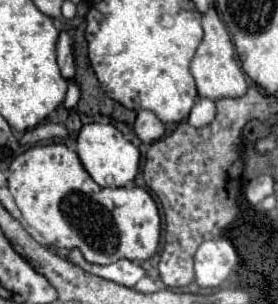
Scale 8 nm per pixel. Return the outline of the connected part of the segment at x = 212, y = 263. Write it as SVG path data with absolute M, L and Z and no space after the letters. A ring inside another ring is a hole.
M228 238L202 242L194 256L196 284L202 288L220 286L236 268L240 256Z

